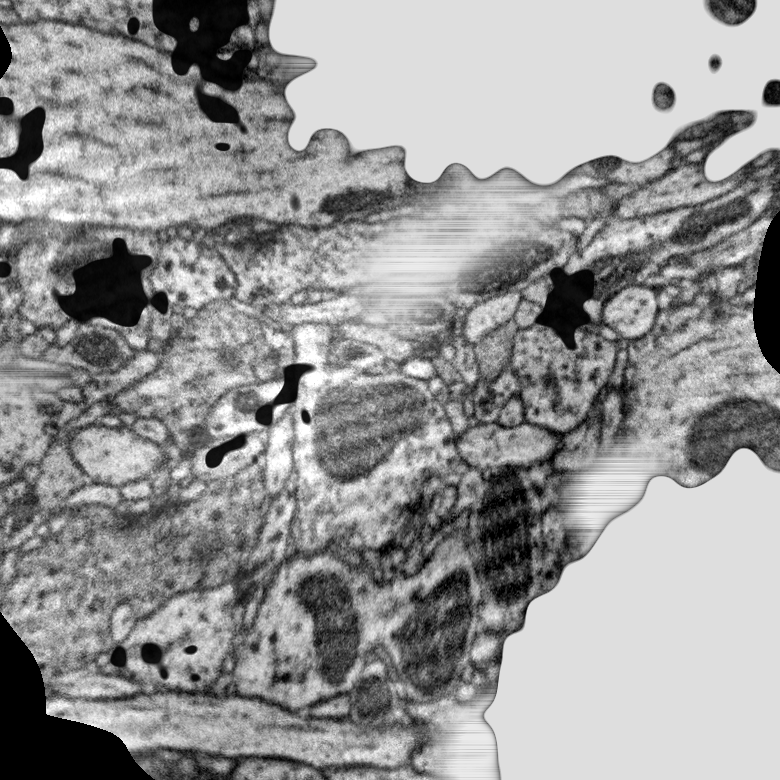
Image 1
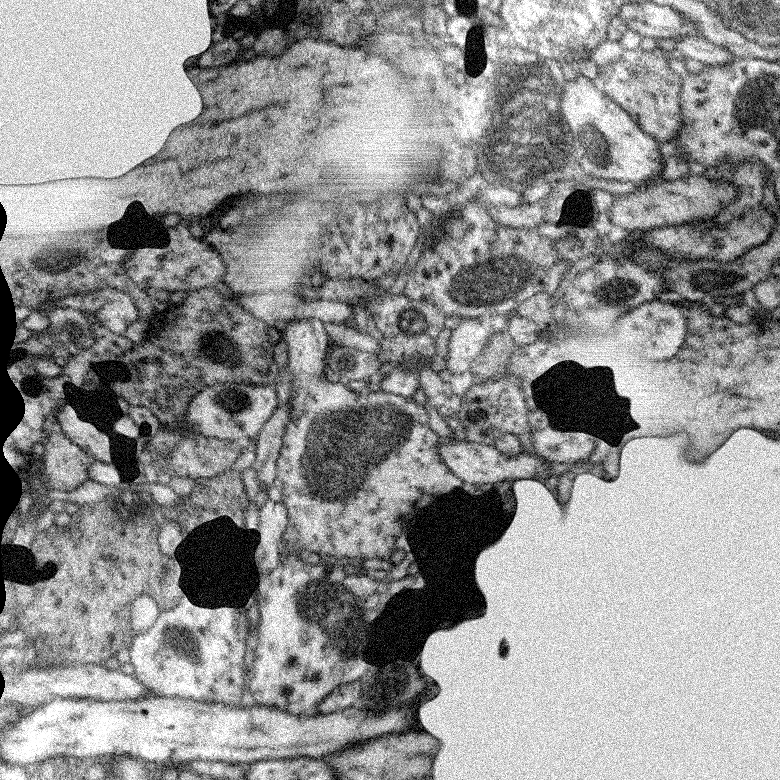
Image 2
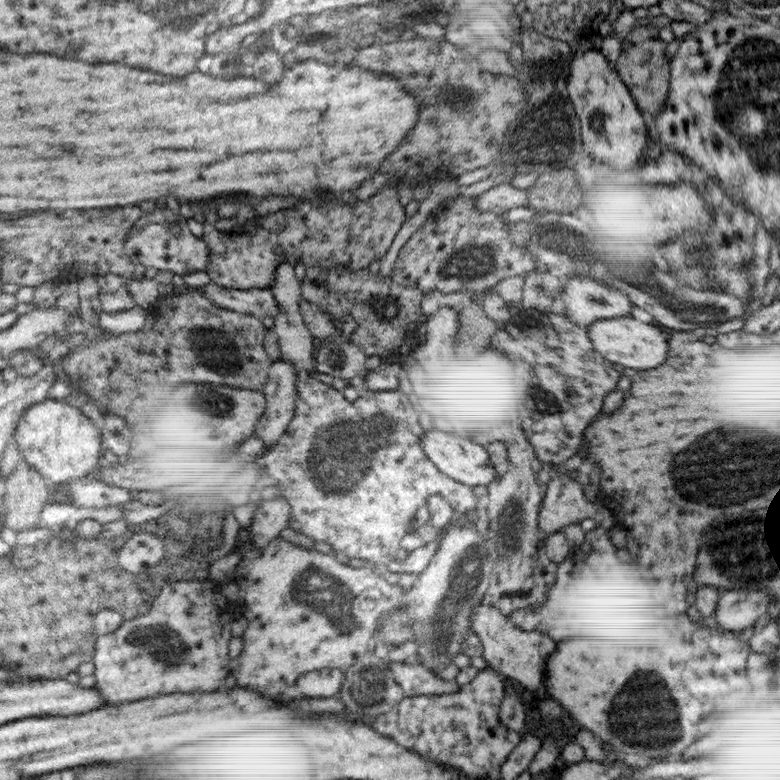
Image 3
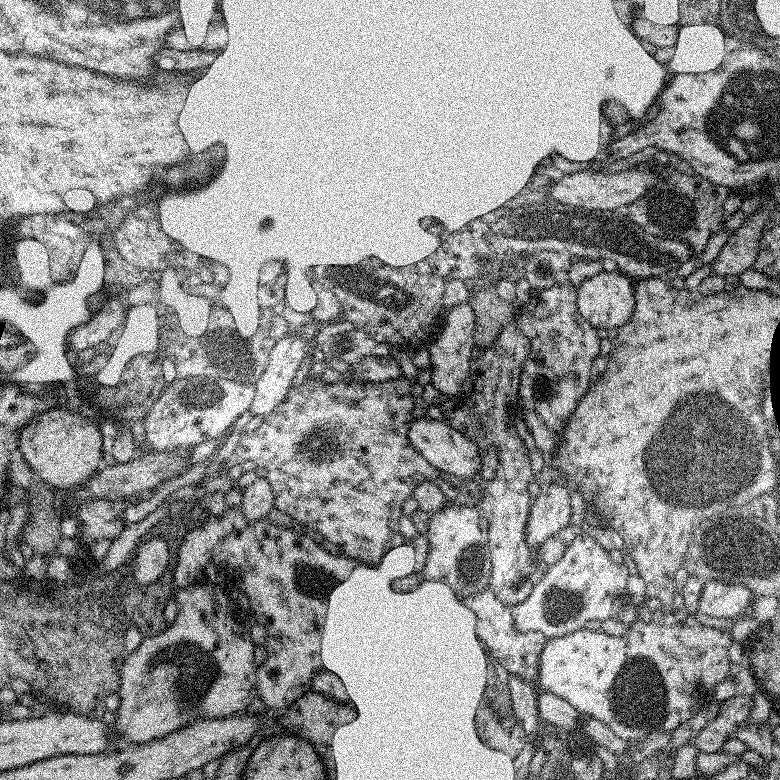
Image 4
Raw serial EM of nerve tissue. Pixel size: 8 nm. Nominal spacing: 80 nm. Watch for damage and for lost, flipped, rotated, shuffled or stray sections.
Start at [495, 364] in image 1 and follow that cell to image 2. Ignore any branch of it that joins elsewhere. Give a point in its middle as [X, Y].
[492, 364]

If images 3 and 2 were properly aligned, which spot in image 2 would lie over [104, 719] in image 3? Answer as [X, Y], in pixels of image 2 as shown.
[131, 712]

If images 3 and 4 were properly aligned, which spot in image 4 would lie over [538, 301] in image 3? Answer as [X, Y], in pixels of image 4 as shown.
[543, 282]

